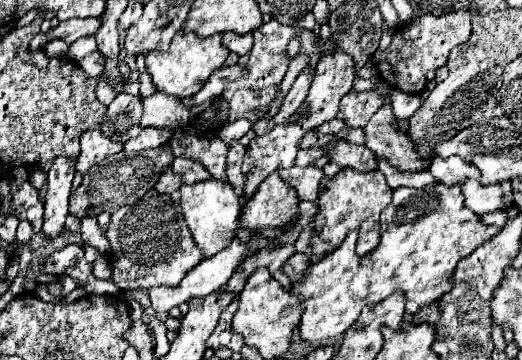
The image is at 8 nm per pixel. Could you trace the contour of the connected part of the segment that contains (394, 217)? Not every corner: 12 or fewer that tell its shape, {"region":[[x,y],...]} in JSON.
{"region":[[459,185],[393,191],[375,251],[351,231],[291,287],[299,335],[343,335],[395,291],[441,299],[499,227]]}

